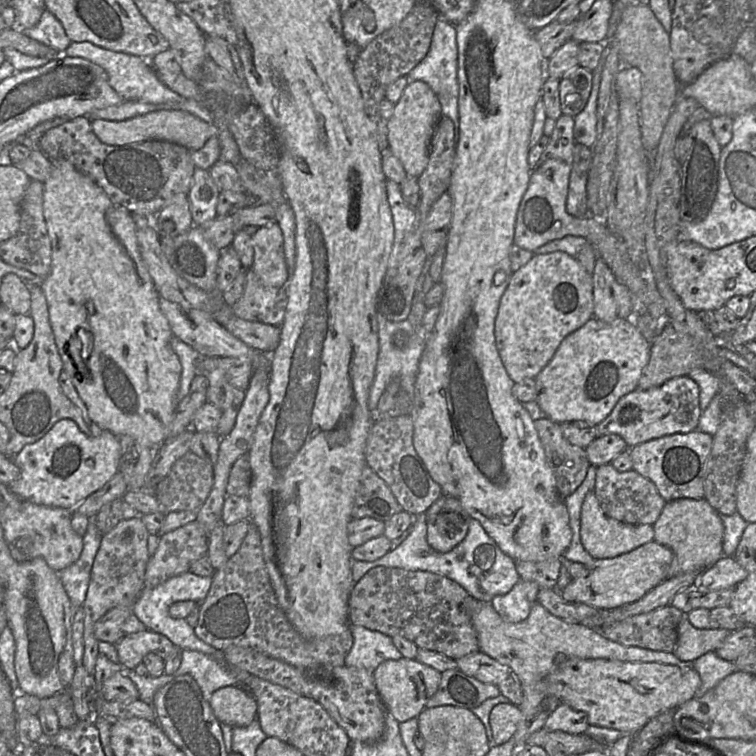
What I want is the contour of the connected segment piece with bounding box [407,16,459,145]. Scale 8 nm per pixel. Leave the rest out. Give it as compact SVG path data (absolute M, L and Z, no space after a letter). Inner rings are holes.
M445 19L437 20L433 31L431 44L426 56L408 73L409 81L422 81L436 94L441 104L442 115L450 118L454 124L454 139L457 145L459 139L459 114L457 81L457 31L456 26Z

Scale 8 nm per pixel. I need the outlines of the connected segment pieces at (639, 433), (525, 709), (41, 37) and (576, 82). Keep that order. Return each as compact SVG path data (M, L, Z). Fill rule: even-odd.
M688 375L672 378L660 386L646 390L636 388L623 395L615 404L609 415L596 426L597 437L617 434L626 442L627 450L666 435L689 433L697 429L702 413L699 403L700 389L698 384ZM629 405L639 408L640 416L633 422L624 423L621 411Z
M471 595L467 596L463 601L463 609L471 618L473 626L476 630L479 651L487 654L491 658L497 660L501 664L509 666L518 677L522 692L523 701L519 706L521 710L521 719L518 728L513 735L513 739L517 750L526 744L527 738L535 731L544 727L544 723L552 712L561 704L561 701L545 692L545 678L560 664L568 660L580 659L609 659L624 662L659 662L663 664L671 664L677 666L692 666L693 662L684 662L676 657L673 652L654 651L650 649L625 646L614 642L602 636L598 629L580 623L570 623L552 615L540 603L535 602L528 617L518 623L505 621L493 608L491 602L478 600Z
M47 10L44 11L36 26L24 29L22 32L57 52L64 52L72 42L61 22Z
M579 65L559 80L562 114L575 117L584 109L592 90L592 80L592 71Z

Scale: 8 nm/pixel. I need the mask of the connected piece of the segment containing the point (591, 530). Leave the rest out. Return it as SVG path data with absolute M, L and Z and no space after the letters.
M589 491L582 503L580 537L584 549L594 559L613 558L630 552L654 540L654 528L650 524L627 524L608 517L600 508L594 491Z

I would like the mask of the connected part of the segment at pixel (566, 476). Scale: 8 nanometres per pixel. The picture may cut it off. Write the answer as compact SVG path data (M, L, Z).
M544 417L534 421L541 445L544 449L545 456L549 467L551 468L556 488L562 498L572 494L583 482L590 462L584 448L571 444L563 435L561 424Z

